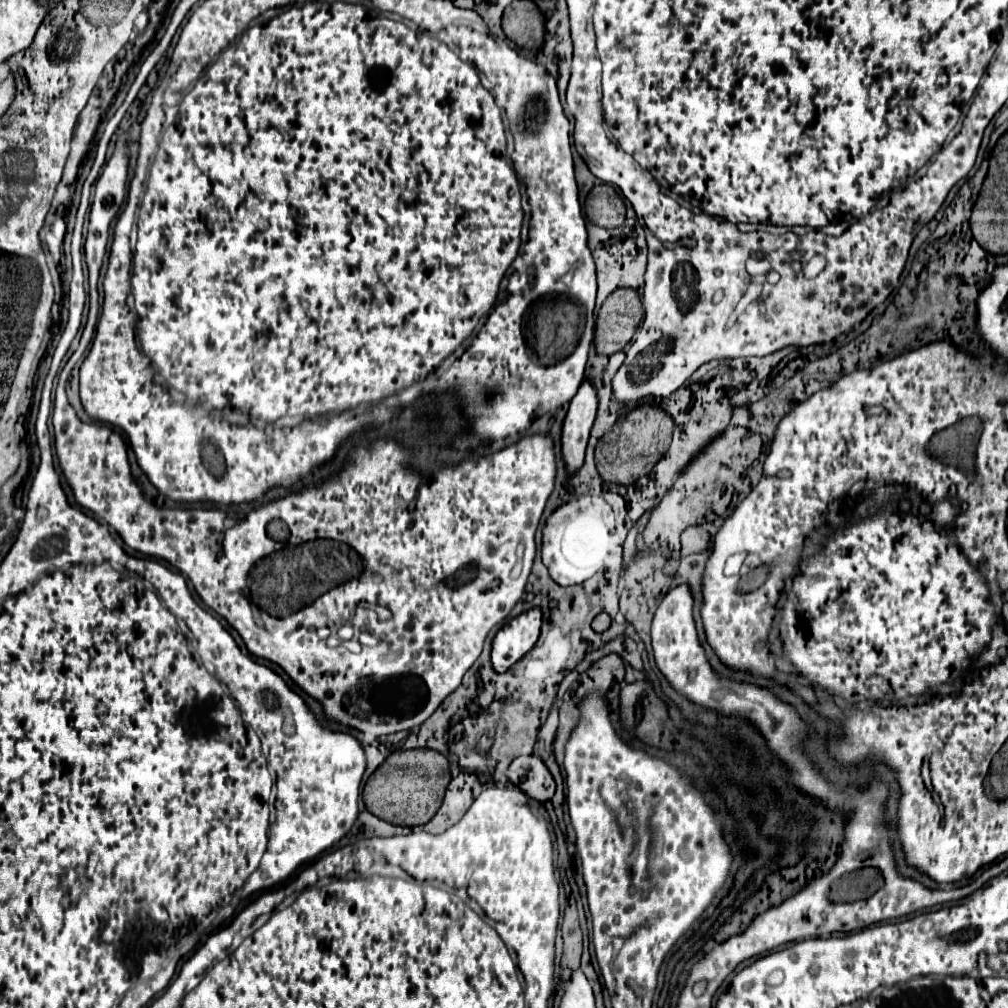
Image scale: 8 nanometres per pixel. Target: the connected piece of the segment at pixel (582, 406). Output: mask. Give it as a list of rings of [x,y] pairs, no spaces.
[[[587,379],[581,383],[577,395],[573,397],[567,417],[563,421],[561,445],[563,445],[563,459],[569,471],[577,471],[583,465],[589,433],[597,417],[597,407],[599,407],[597,387]]]

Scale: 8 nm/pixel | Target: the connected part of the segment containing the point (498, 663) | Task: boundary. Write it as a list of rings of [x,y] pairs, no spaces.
[[[529,609],[509,623],[505,623],[493,639],[491,665],[497,673],[505,673],[511,669],[521,657],[525,657],[539,639],[541,627],[541,611]]]

